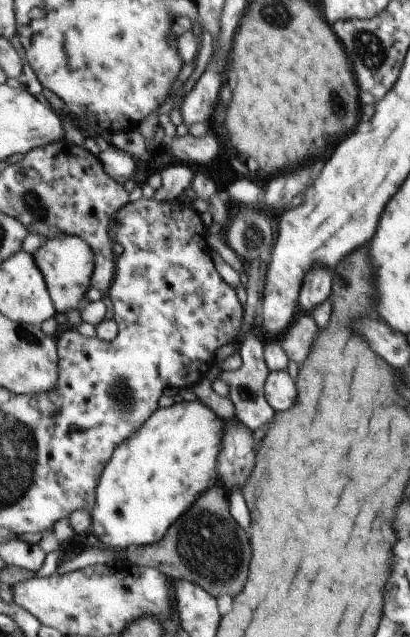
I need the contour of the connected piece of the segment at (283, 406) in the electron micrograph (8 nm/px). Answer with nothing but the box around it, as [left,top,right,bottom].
[265,371,298,411]

